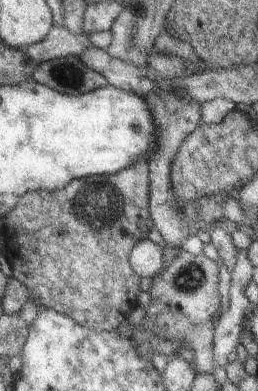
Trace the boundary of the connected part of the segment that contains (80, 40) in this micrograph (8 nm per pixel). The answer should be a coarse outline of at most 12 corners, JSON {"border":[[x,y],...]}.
{"border":[[55,24],[23,51],[38,64],[91,48],[87,34]]}

